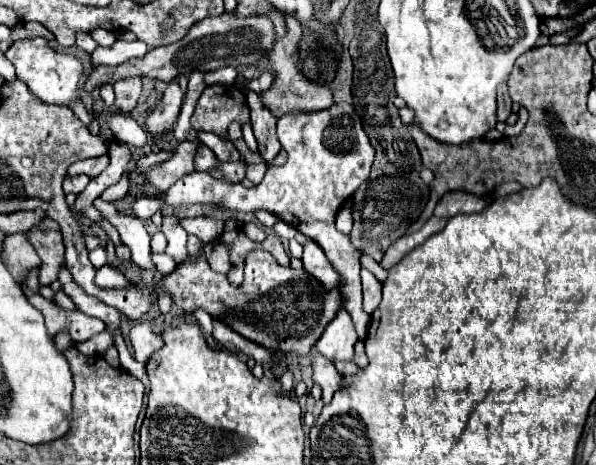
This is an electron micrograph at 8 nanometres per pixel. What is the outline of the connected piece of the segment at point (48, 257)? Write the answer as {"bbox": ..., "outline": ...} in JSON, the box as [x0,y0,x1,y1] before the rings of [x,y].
{"bbox":[28,228,64,284],"outline":[[[32,228],[28,232],[30,244],[36,248],[38,256],[42,258],[40,266],[40,282],[42,284],[52,284],[58,280],[58,274],[64,264],[64,244],[62,244],[62,234],[54,230],[40,230]]]}

